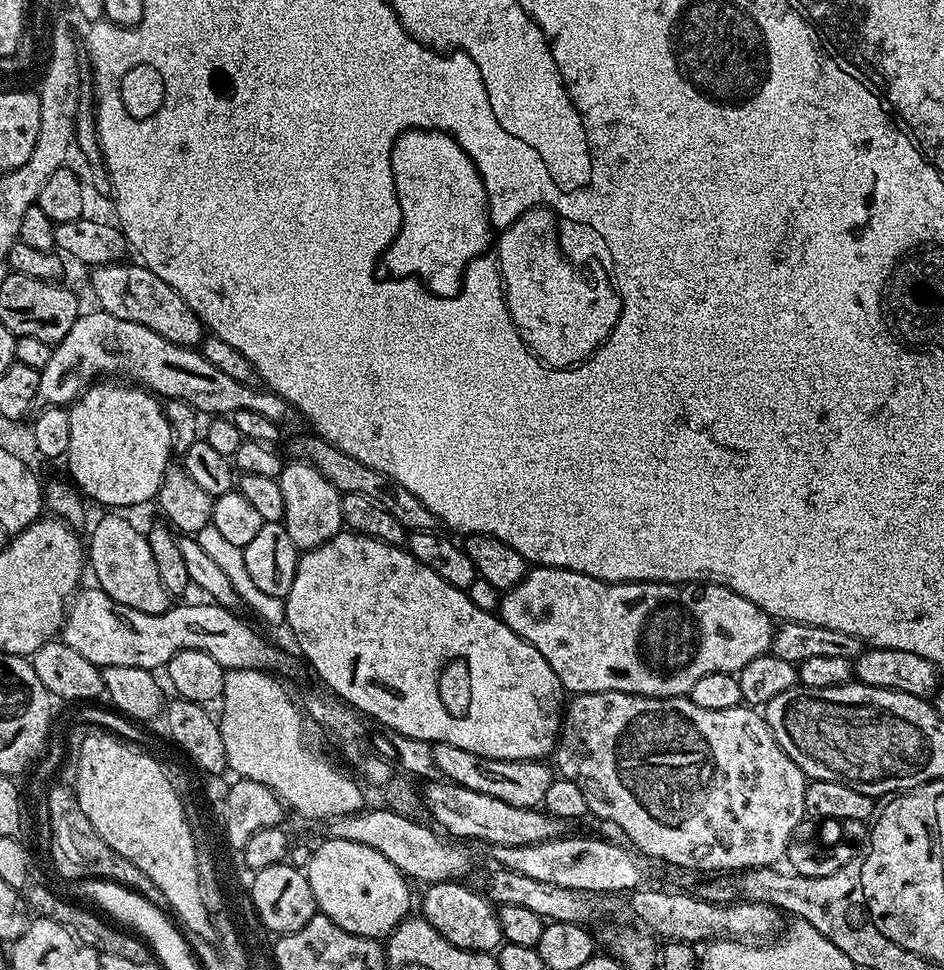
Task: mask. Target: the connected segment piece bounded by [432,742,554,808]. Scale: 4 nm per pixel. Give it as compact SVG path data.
M450 742L433 743L434 762L438 766L441 777L447 783L466 786L466 790L478 790L478 794L490 794L490 798L498 798L502 802L510 802L510 806L519 808L540 808L546 798L546 789L554 778L551 767L547 768L544 760L499 760L486 758L482 754L474 754L470 750L462 750L462 746L450 746Z

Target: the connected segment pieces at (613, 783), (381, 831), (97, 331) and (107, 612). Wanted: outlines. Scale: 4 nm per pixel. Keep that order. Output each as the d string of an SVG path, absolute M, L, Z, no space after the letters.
M581 692L567 701L560 722L560 735L554 749L554 768L565 780L573 780L586 797L589 813L608 824L624 831L623 839L635 851L645 857L653 856L664 864L677 864L680 868L693 868L696 872L724 872L720 874L736 874L741 870L753 868L770 868L779 865L785 859L788 845L792 843L792 835L805 823L804 799L809 781L804 772L778 746L770 726L763 715L755 707L741 706L730 710L702 710L702 706L694 706L687 696L671 696L670 698L650 698L635 696L625 692Z
M391 807L370 808L349 816L335 816L327 821L327 835L333 840L358 842L362 846L378 850L378 854L385 856L405 878L412 882L421 880L421 885L424 886L441 884L443 880L459 881L473 871L472 856L464 849L467 847L463 843L453 842L439 831L431 832L426 825L419 824L419 819L404 815Z
M99 310L80 315L74 326L70 326L70 334L53 347L50 362L40 369L38 400L44 406L68 406L79 400L85 388L97 378L116 377L164 400L190 402L197 413L209 412L212 418L228 418L238 410L254 410L254 414L262 414L262 418L283 425L290 413L290 406L276 392L229 378L223 370L206 362L196 348L178 346L138 322L126 322Z
M98 586L85 587L77 591L72 597L65 613L62 641L68 647L76 650L86 661L96 664L103 670L110 666L138 666L149 670L163 669L182 650L202 650L214 658L224 669L234 671L236 674L279 674L288 676L292 672L292 660L287 656L283 647L271 644L264 640L259 631L252 629L235 612L226 610L222 606L211 602L204 604L180 604L168 607L165 612L158 614L142 614L142 610L134 610L130 606L122 606L110 598Z

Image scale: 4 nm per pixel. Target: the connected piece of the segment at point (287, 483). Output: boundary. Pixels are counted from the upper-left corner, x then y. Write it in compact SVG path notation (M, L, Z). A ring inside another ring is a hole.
M292 460L285 463L279 476L282 486L282 498L286 498L286 514L283 526L286 534L290 534L290 542L301 552L330 542L345 527L342 518L342 494L330 482L330 478L323 476L317 468L302 460Z

